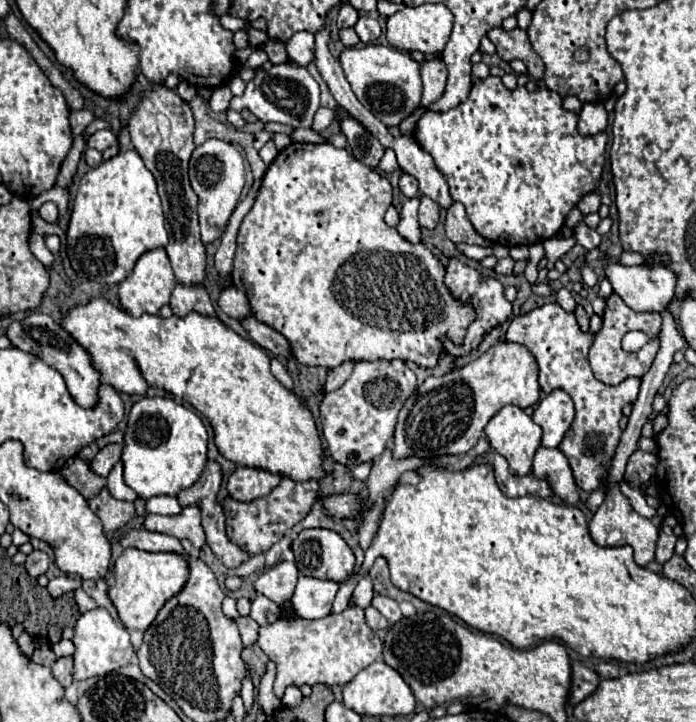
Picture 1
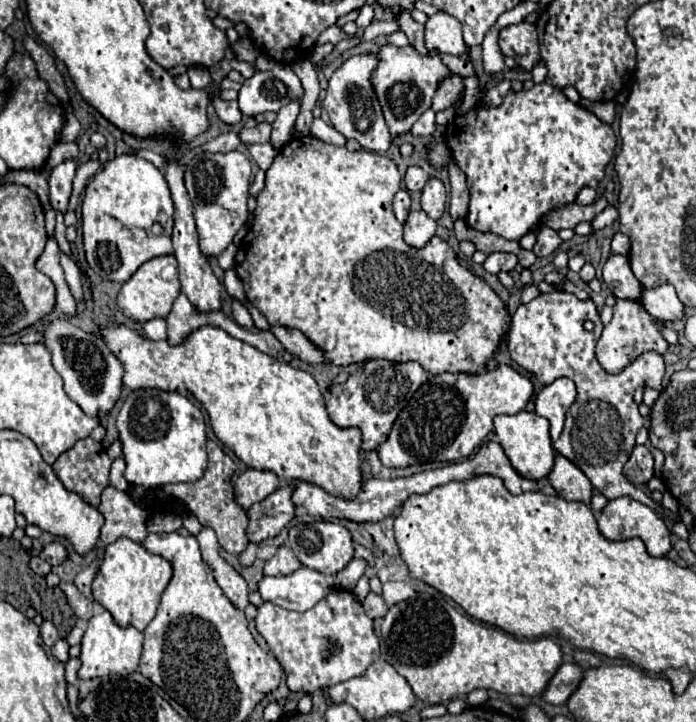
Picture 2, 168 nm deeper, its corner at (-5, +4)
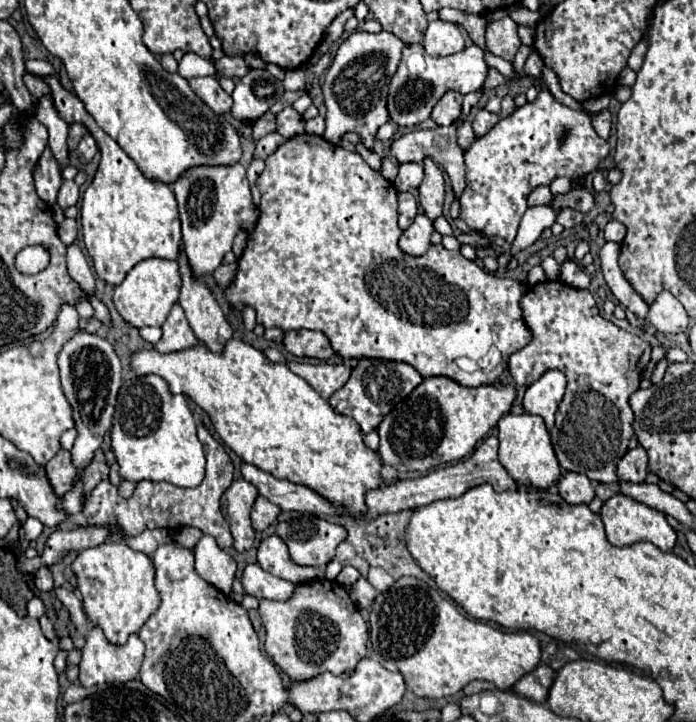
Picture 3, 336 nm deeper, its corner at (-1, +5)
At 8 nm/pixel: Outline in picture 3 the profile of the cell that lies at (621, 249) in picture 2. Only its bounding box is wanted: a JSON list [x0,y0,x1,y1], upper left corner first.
[604,219,626,243]

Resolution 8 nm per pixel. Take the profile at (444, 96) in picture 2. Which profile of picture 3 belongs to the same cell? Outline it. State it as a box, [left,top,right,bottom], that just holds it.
[432,91,462,125]

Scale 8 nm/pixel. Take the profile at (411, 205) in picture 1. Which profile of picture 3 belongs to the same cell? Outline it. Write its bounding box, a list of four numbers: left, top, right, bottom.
[398,211,434,257]

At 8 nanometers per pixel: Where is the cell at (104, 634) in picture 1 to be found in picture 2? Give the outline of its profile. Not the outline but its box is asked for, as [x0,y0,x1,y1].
[78,610,142,680]

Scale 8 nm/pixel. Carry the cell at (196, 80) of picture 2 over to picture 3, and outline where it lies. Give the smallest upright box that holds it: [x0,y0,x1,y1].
[190,77,232,113]

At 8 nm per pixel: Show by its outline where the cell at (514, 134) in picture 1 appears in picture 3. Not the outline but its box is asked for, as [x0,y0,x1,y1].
[460,89,610,243]

